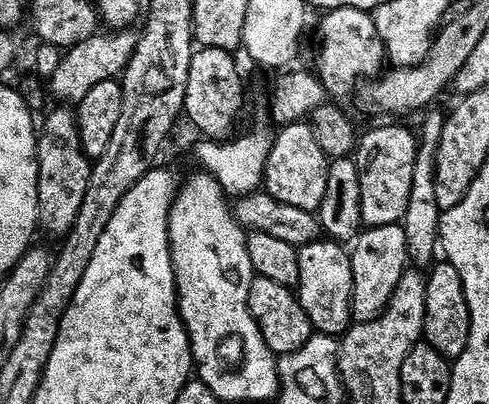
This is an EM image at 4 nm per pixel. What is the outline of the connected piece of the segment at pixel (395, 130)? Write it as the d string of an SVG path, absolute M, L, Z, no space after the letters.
M376 126L359 135L354 151L354 161L358 168L358 197L362 200L362 223L365 227L381 226L400 222L410 200L410 184L414 180L414 160L416 159L417 135L404 126Z

